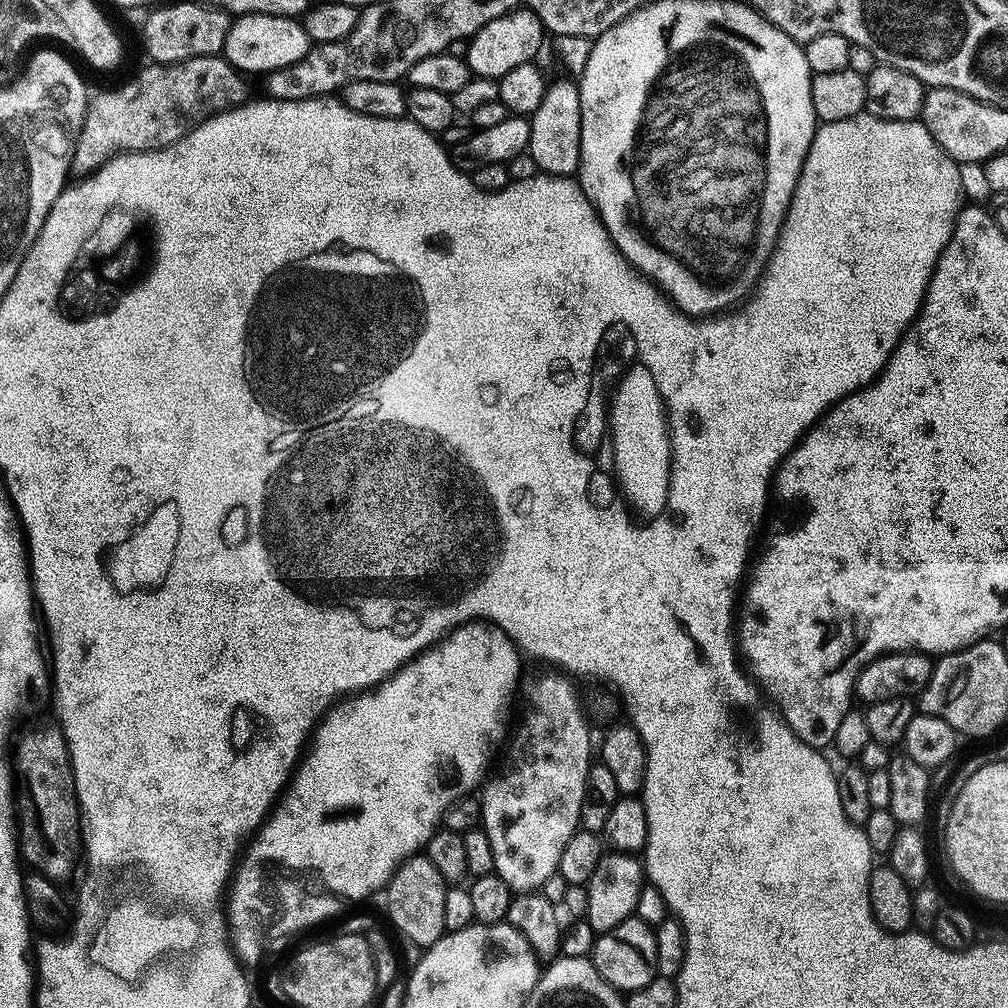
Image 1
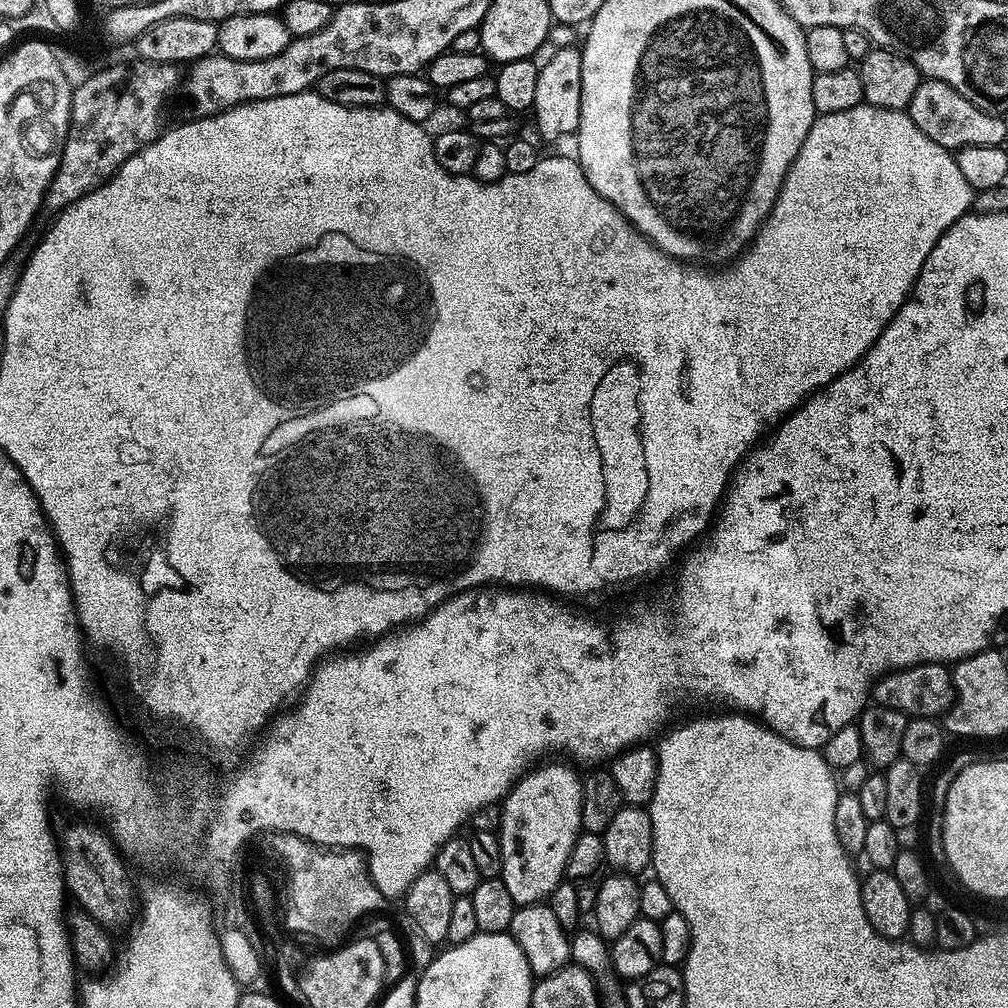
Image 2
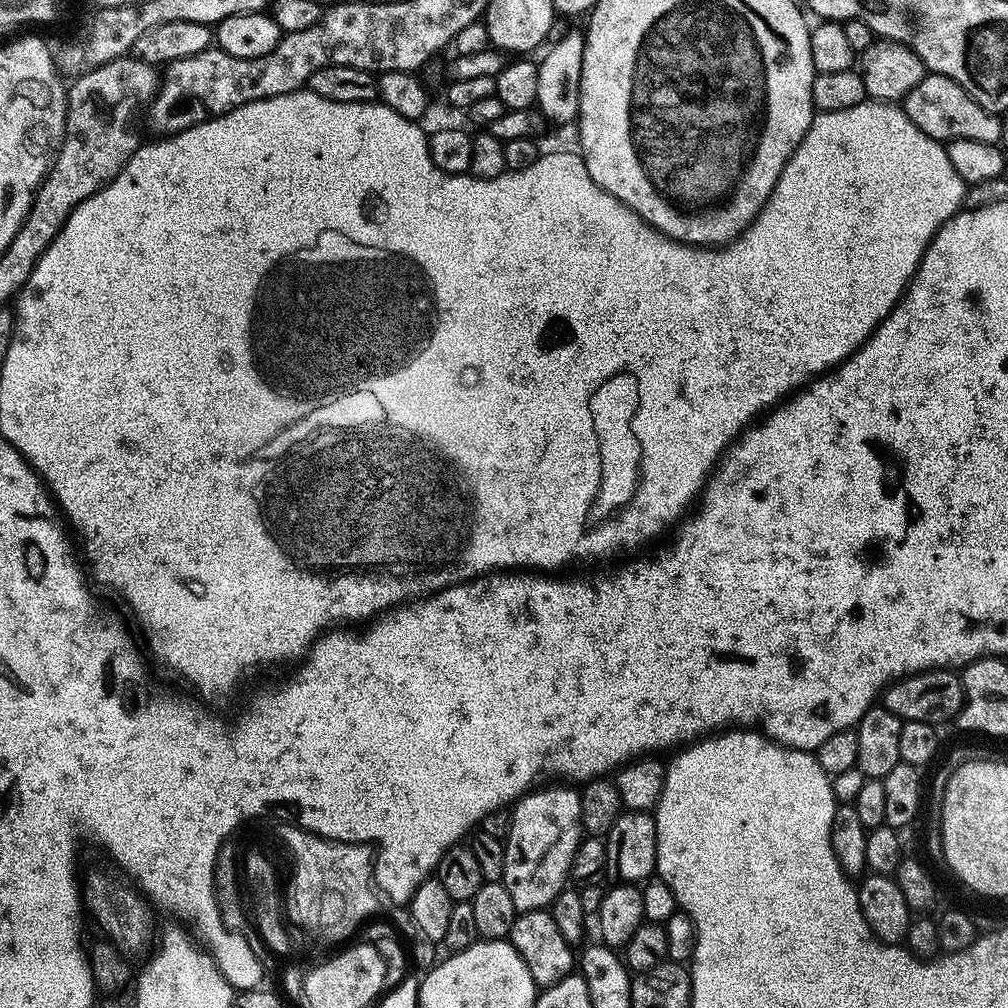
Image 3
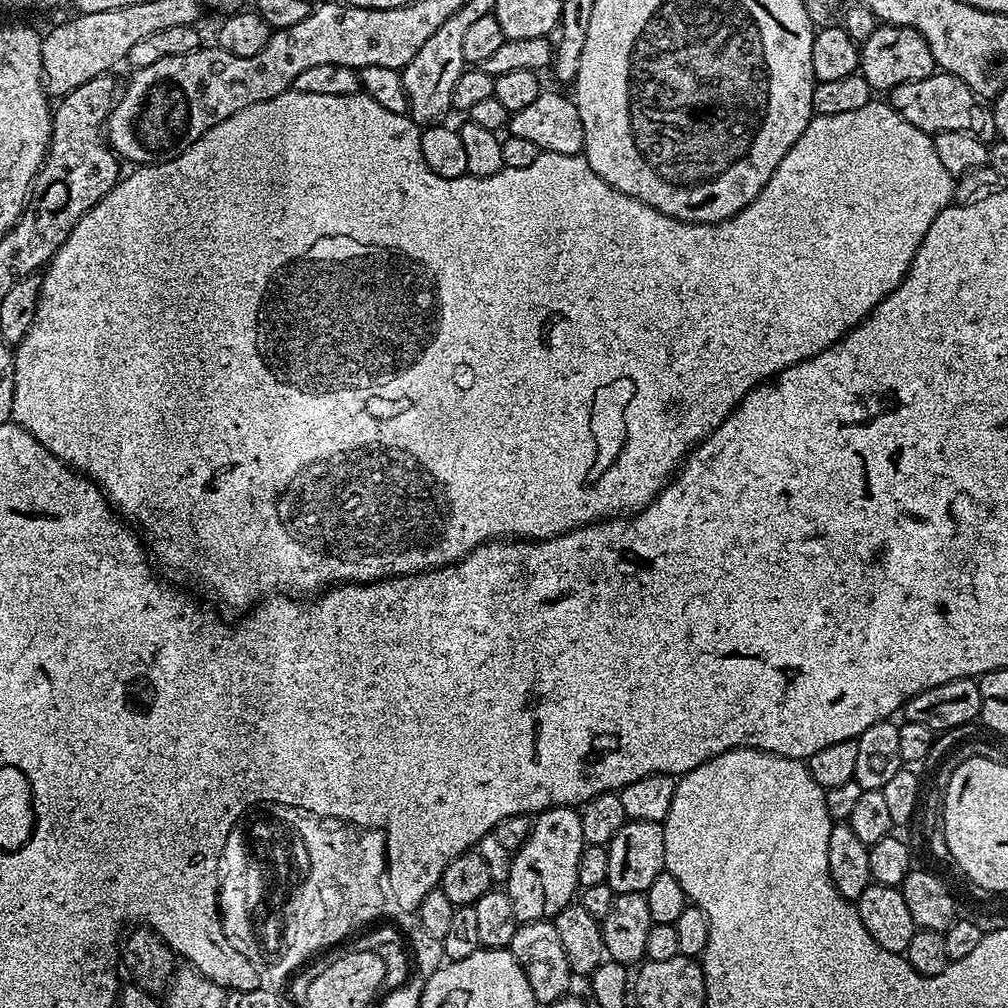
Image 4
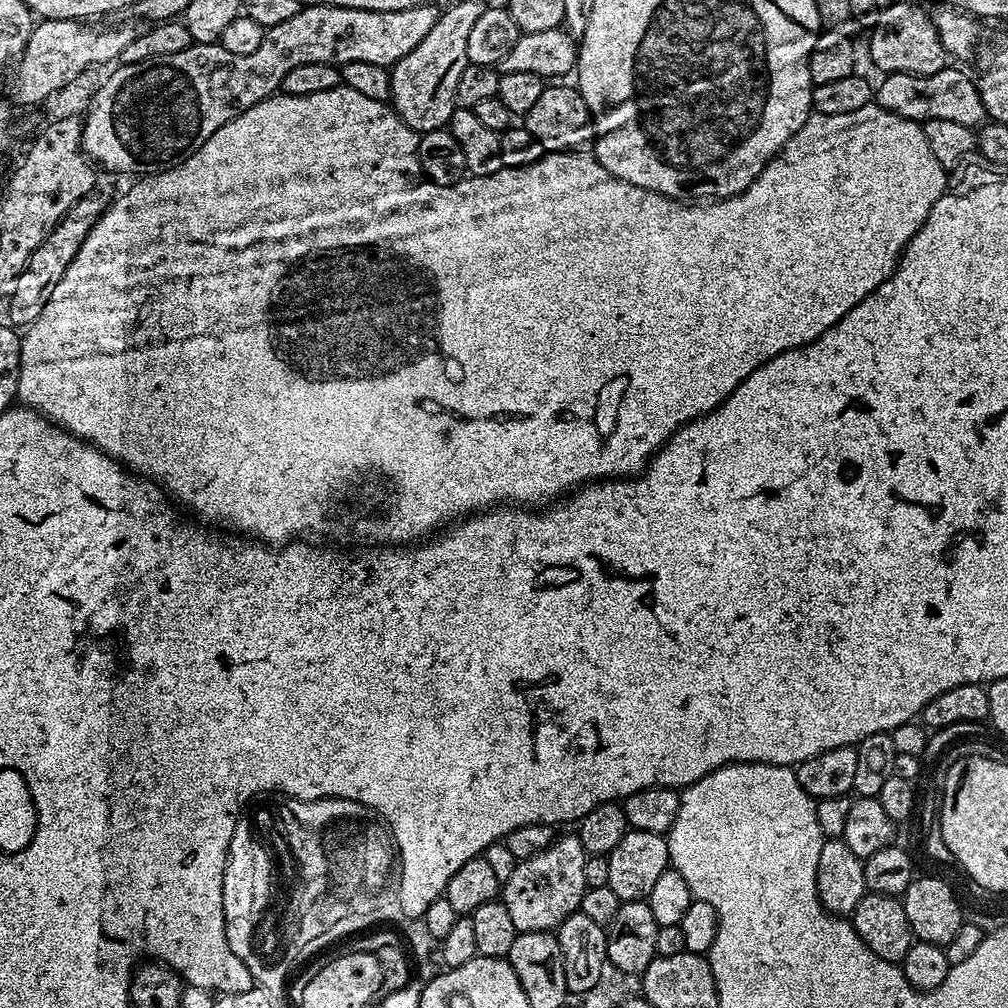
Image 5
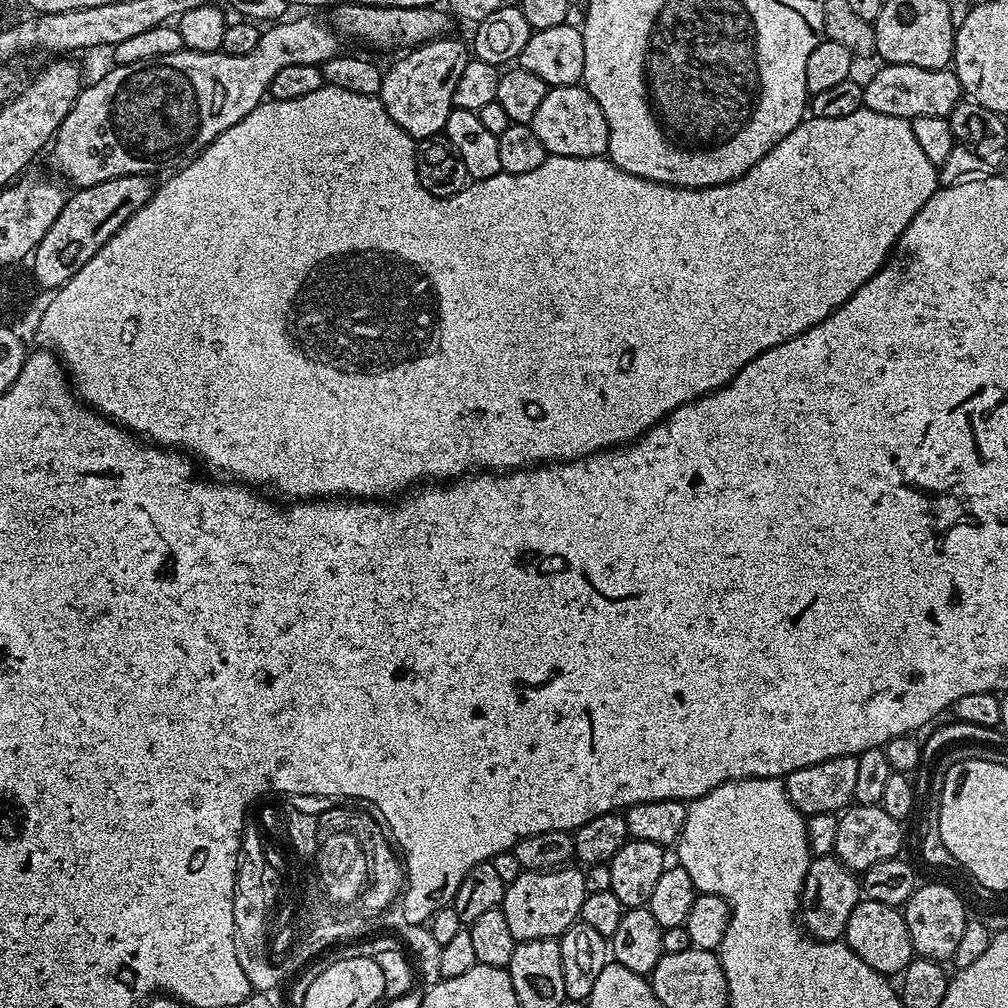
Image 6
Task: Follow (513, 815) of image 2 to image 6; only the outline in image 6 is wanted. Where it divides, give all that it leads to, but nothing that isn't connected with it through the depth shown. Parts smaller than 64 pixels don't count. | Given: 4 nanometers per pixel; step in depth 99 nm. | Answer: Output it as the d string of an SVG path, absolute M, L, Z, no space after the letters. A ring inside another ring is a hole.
M565 866L551 870L524 870L514 882L504 889L506 922L510 925L510 934L519 942L521 940L554 940L563 936L564 931L580 920L582 902L588 897L584 872L576 866Z

